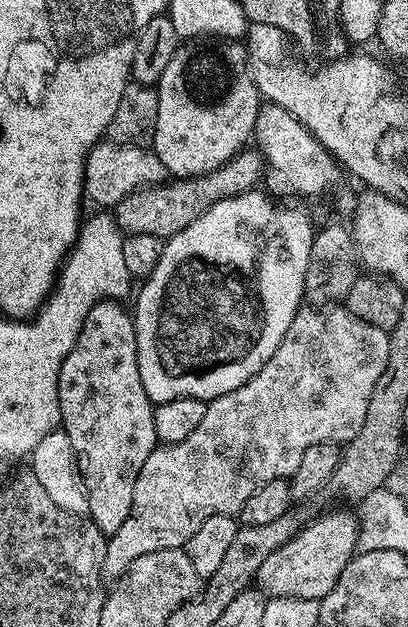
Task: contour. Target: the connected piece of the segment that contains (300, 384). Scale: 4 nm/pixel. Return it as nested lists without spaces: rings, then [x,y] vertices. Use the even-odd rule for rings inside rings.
[[[302,307],[298,309],[275,355],[271,355],[271,359],[267,359],[267,363],[263,363],[263,367],[259,367],[259,371],[255,371],[255,375],[251,375],[251,379],[247,379],[243,387],[235,387],[235,391],[227,395],[219,395],[215,400],[208,402],[203,420],[199,422],[199,427],[195,427],[195,431],[191,431],[191,435],[187,435],[187,439],[174,445],[161,445],[154,449],[151,455],[147,455],[147,463],[143,463],[143,471],[139,471],[139,479],[135,479],[135,491],[131,494],[131,515],[127,515],[127,520],[124,521],[123,527],[119,527],[119,531],[108,534],[101,564],[102,578],[106,582],[116,583],[125,574],[127,567],[131,567],[131,563],[139,559],[139,555],[147,555],[151,551],[182,548],[191,539],[191,535],[199,531],[199,526],[207,519],[211,519],[211,515],[240,514],[243,503],[251,499],[251,495],[255,495],[259,487],[271,483],[271,479],[292,478],[293,472],[299,467],[299,459],[303,451],[307,451],[307,447],[327,444],[344,446],[346,441],[350,441],[356,435],[359,427],[363,427],[363,419],[367,415],[367,403],[371,403],[371,391],[375,391],[375,383],[379,383],[379,375],[383,375],[383,367],[387,367],[388,346],[389,334],[386,330],[371,327],[371,323],[363,323],[363,319],[355,319],[355,315],[351,315],[343,307]]]

